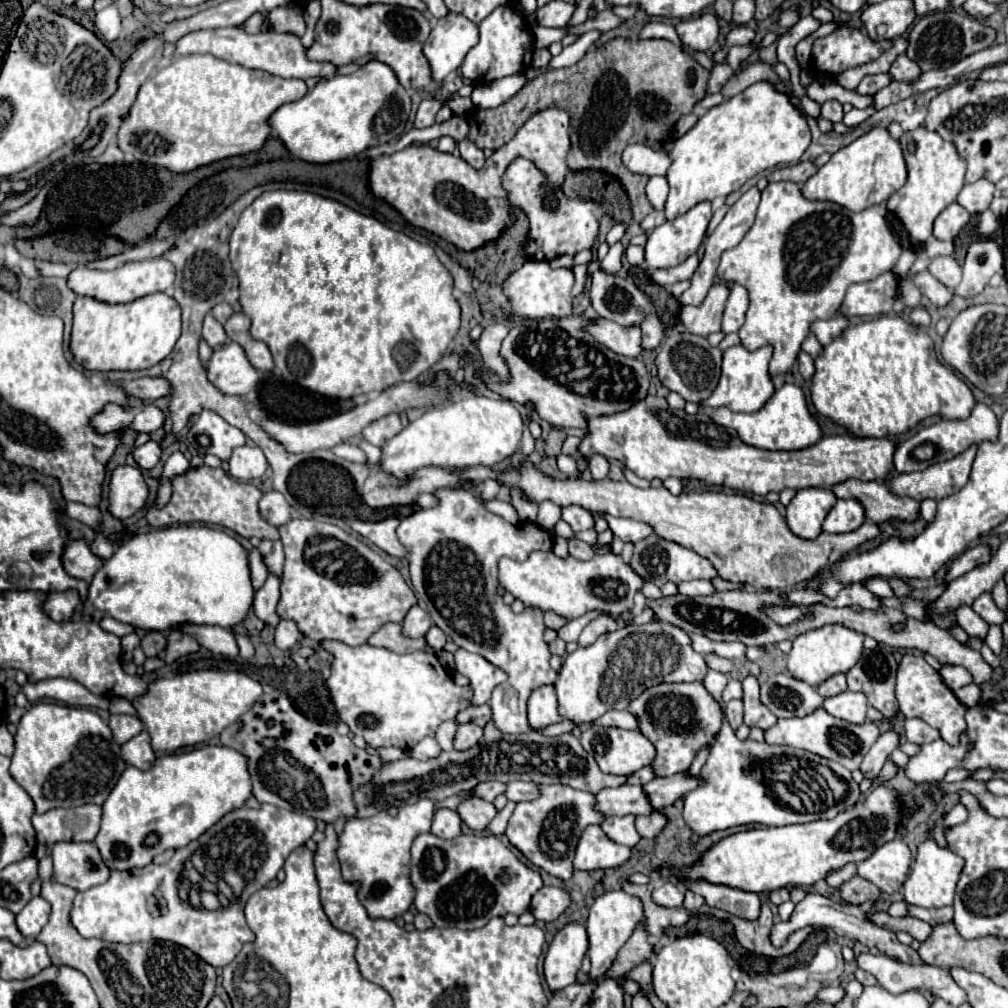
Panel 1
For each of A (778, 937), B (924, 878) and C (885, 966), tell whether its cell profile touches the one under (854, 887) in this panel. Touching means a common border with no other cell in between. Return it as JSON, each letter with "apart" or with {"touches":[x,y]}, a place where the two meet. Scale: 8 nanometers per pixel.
{"A":{"touches":[860,903]},"B":"apart","C":"apart"}

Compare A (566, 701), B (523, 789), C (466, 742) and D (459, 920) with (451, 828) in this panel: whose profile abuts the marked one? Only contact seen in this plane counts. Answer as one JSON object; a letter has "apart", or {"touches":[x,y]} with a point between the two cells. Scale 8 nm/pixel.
{"A":"apart","B":"apart","C":"apart","D":{"touches":[443,838]}}

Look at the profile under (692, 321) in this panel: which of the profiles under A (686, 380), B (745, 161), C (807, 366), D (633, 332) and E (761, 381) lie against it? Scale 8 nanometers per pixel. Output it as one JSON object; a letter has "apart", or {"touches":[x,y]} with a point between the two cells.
{"A":{"touches":[693,332]},"B":"apart","C":"apart","D":"apart","E":"apart"}

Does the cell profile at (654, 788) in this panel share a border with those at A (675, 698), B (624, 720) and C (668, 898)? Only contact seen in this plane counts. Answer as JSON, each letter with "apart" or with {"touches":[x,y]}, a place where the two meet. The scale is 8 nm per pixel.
{"A":{"touches":[670,775]},"B":"apart","C":"apart"}

